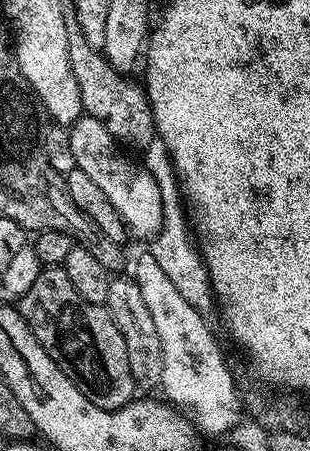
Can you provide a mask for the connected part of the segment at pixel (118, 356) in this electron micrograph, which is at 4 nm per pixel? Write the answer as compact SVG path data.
M42 267L39 278L19 301L22 318L31 326L39 346L51 354L51 358L79 386L79 390L95 406L122 408L135 396L131 366L127 366L127 342L119 334L119 326L111 318L104 304L92 304L71 286L64 267Z

